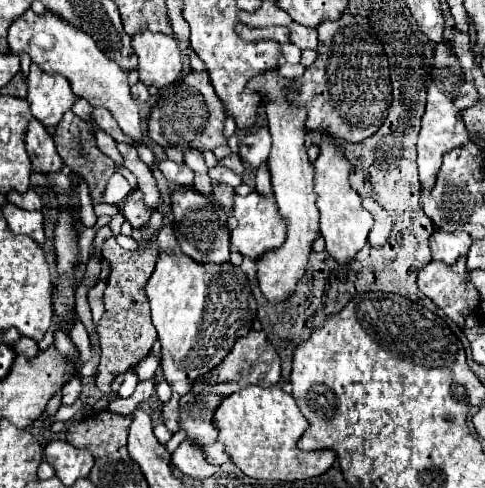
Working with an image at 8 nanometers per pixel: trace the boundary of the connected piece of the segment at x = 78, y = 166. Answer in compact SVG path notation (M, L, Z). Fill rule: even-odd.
M67 111L63 115L63 119L61 119L61 123L57 125L53 139L55 139L55 147L57 147L57 153L61 155L63 163L73 173L77 173L79 177L83 177L85 183L89 185L91 199L95 203L105 203L103 201L103 193L105 193L105 187L107 187L109 177L115 173L115 163L97 149L97 143L95 143L95 135L91 131L91 125L85 123L81 117L77 117L73 111Z

